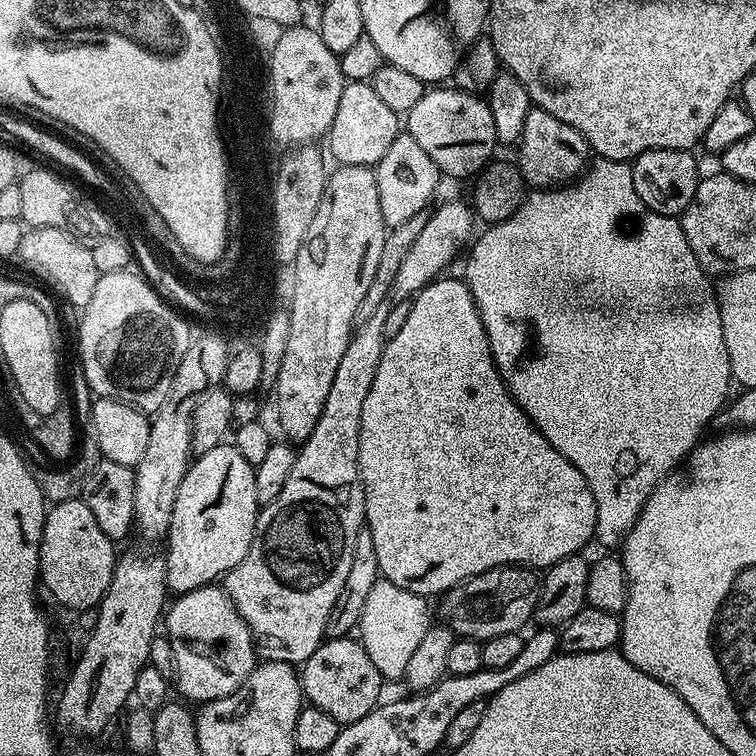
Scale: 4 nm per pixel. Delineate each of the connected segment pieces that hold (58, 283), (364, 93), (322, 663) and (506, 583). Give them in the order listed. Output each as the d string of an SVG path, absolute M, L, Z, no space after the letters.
M28 228L21 238L18 260L21 260L41 285L47 286L61 301L69 300L76 310L90 302L101 272L94 266L94 254L83 240L72 237L66 228Z
M350 80L342 90L334 122L330 122L326 146L339 164L375 166L382 154L390 150L390 142L394 142L394 138L401 135L401 132L401 117L381 102L378 94L374 94L371 83L366 80Z
M338 636L325 639L303 662L298 675L303 699L311 707L330 714L330 718L342 726L358 722L358 718L366 718L366 714L373 712L382 700L380 668L370 662L370 654L366 654L356 638Z
M505 566L502 568L492 568L488 572L483 572L477 576L472 576L468 580L463 580L463 582L456 588L451 588L449 592L443 593L442 601L444 600L444 605L440 608L441 614L444 615L442 620L445 625L448 625L448 627L452 629L457 637L467 638L470 640L479 640L481 642L494 638L496 635L510 634L511 632L519 633L521 629L523 629L523 624L526 623L527 620L531 621L533 619L536 611L536 593L539 591L540 580L538 579L537 573L527 566Z

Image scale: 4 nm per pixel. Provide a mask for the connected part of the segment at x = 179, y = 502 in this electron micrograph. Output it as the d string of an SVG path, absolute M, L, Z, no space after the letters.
M228 442L218 445L214 450L209 452L199 453L189 463L186 474L182 478L182 486L178 486L178 498L174 502L174 514L170 522L170 530L168 531L168 539L166 541L166 563L168 566L168 586L173 593L179 594L182 592L189 592L195 588L203 588L204 585L219 581L230 569L238 566L238 562L242 562L242 558L246 558L246 554L250 550L250 542L252 535L256 529L256 518L258 515L258 505L256 502L256 495L254 494L254 474L256 473L255 467L246 462L246 458L242 458L242 454L238 454L238 450Z

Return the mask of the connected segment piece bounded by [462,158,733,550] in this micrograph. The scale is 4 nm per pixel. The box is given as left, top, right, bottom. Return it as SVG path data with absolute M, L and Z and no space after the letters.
M600 158L583 176L567 186L529 191L522 206L518 206L510 218L483 230L485 232L481 236L479 233L467 249L468 265L462 279L480 311L496 368L518 406L531 418L532 425L544 435L550 446L554 446L554 450L558 450L558 454L562 454L562 458L566 458L566 462L578 470L578 474L582 474L582 478L586 478L586 486L590 486L590 494L594 494L596 503L595 543L600 543L604 550L615 549L612 548L615 544L616 547L623 545L624 537L640 517L652 491L683 465L688 453L705 435L704 427L715 421L729 399L728 384L731 385L733 379L730 358L726 354L726 338L722 338L717 289L708 273L702 270L698 258L694 258L679 219L650 210L650 206L638 198L632 165L622 160Z

